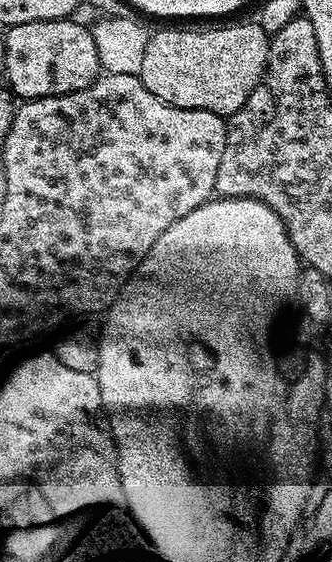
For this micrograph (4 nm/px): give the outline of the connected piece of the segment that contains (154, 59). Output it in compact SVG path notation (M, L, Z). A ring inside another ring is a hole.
M256 20L218 29L161 29L150 32L147 51L143 51L140 79L163 103L211 111L223 118L232 117L265 78L269 58L270 34Z

